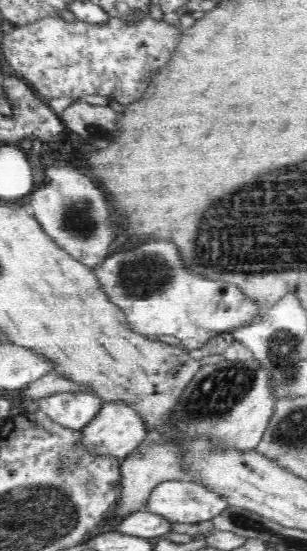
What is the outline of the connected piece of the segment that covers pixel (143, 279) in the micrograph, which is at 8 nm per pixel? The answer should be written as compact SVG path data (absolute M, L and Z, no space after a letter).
M150 241L132 251L106 257L94 268L96 279L108 299L125 313L129 326L140 335L170 339L196 352L218 332L252 323L259 307L246 299L238 287L222 281L206 281L180 265L174 243Z

